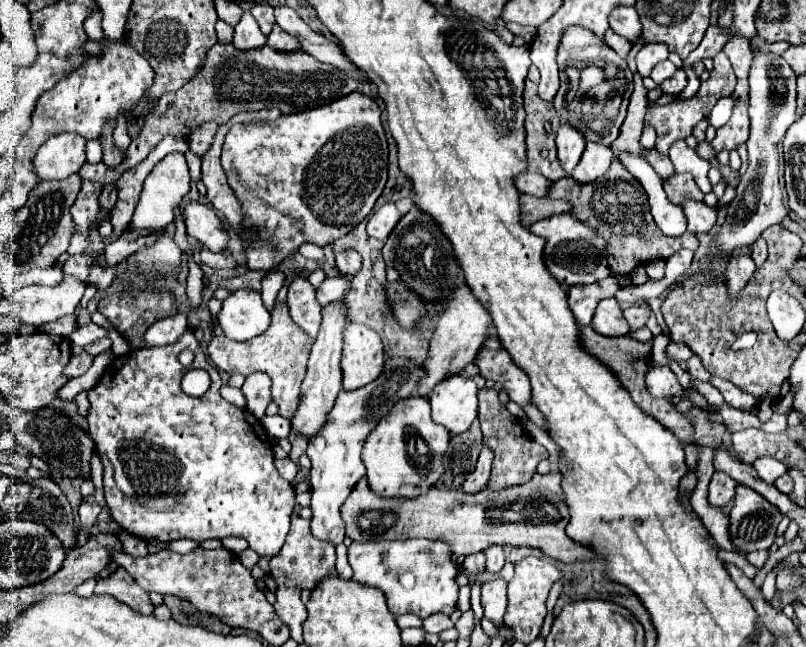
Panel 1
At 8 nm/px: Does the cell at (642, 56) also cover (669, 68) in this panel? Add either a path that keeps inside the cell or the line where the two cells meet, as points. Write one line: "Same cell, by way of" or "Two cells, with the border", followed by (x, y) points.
Two cells, with the border (650, 77), (651, 71), (655, 68), (655, 65), (658, 65), (659, 63), (662, 63), (663, 61), (666, 61), (668, 59)

